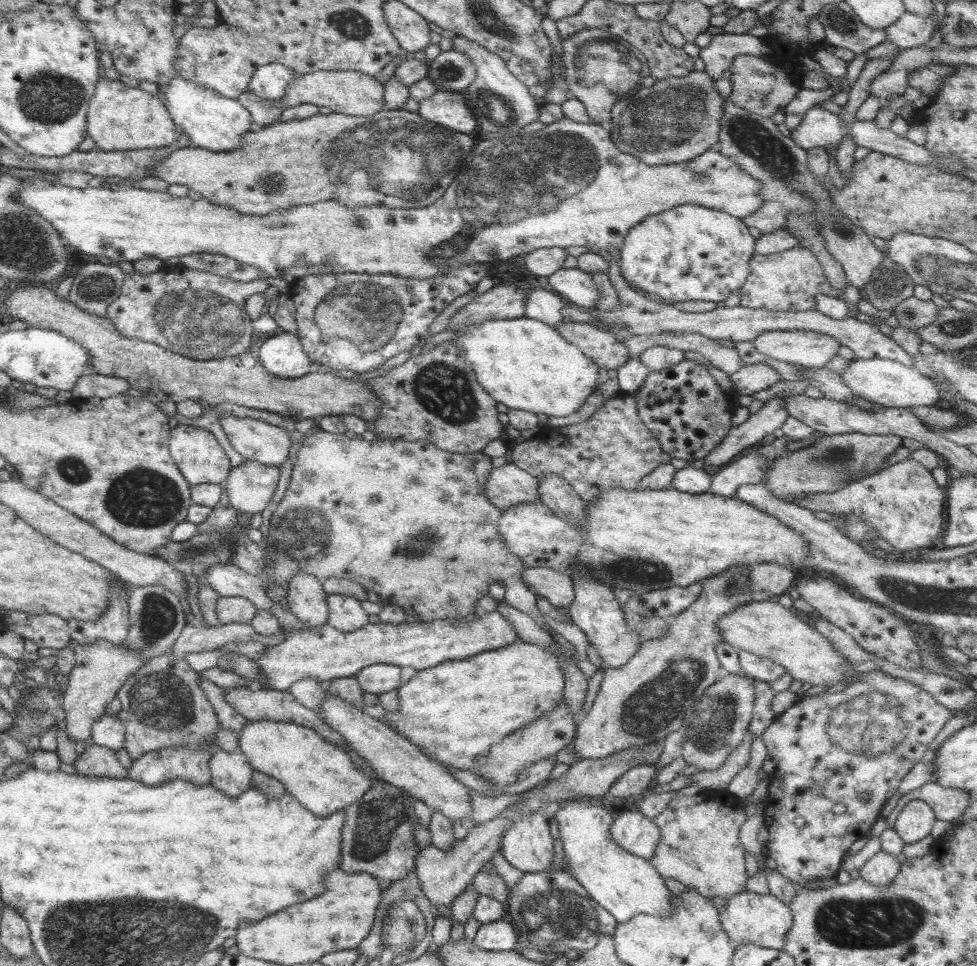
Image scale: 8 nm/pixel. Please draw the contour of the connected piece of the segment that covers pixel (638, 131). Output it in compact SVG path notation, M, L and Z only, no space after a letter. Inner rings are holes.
M694 69L686 76L658 79L652 86L641 86L639 90L628 92L618 99L611 110L610 123L613 129L610 130L610 135L619 150L637 157L647 165L685 163L719 141L724 101L725 98L716 89L715 81L705 70Z

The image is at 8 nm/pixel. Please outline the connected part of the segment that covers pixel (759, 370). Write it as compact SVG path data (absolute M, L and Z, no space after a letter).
M759 362L754 365L744 365L737 373L729 375L734 394L754 394L766 390L772 384L780 381L780 374L769 364Z

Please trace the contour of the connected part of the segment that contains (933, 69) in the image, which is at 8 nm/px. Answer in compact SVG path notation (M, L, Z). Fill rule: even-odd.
M928 65L909 72L907 79L909 86L921 90L928 98L934 98L945 79L954 73L955 68L950 65Z

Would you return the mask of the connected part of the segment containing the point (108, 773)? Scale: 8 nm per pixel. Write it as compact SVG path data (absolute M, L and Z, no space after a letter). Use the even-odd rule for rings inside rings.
M91 744L73 764L78 774L106 778L126 778L128 770L116 756L116 751Z

